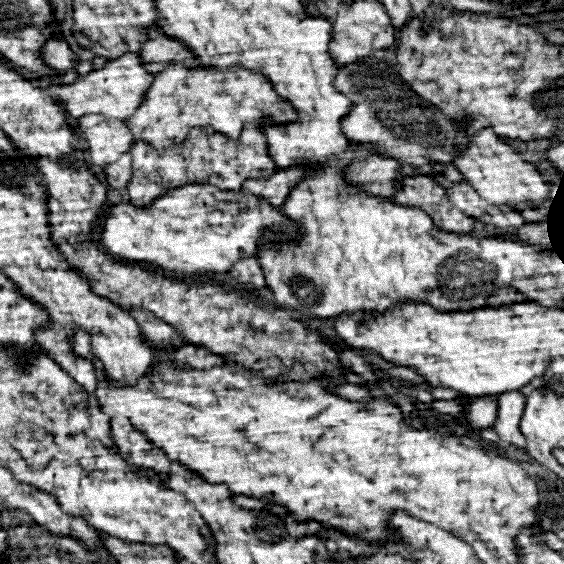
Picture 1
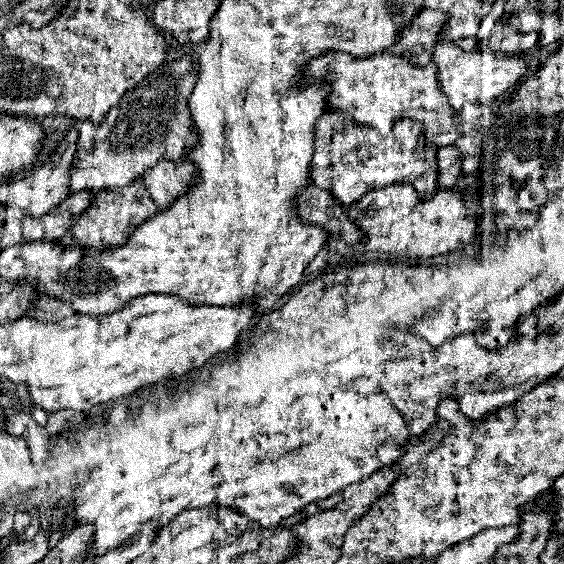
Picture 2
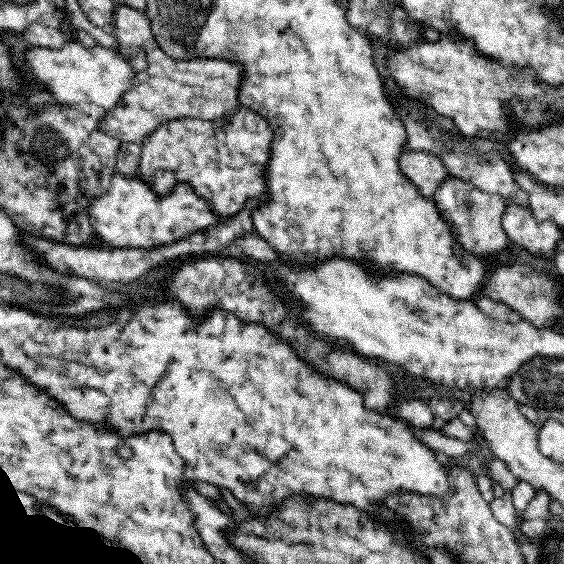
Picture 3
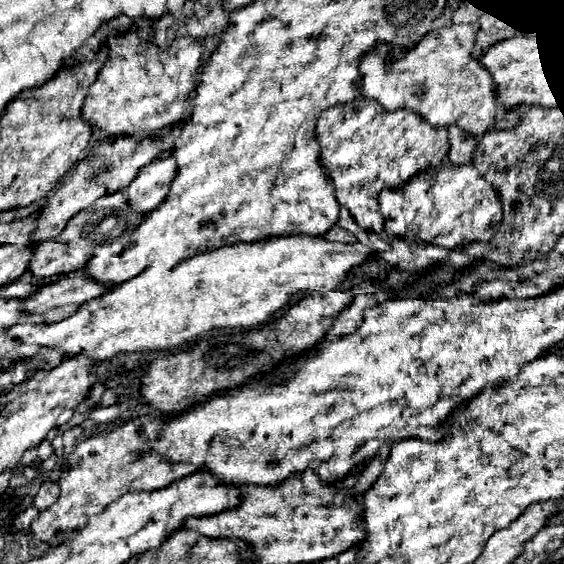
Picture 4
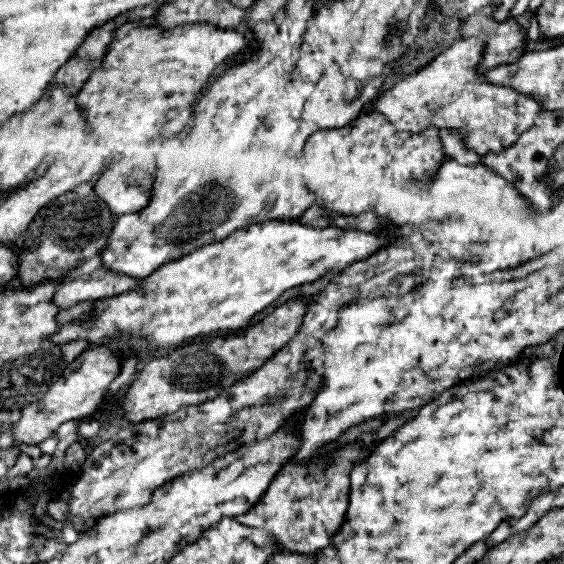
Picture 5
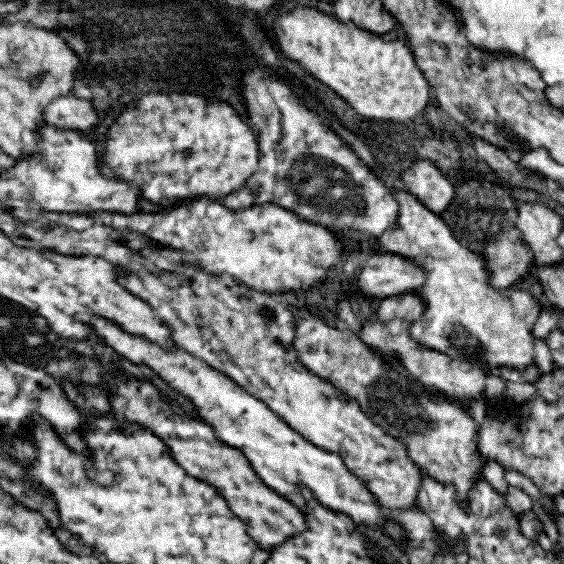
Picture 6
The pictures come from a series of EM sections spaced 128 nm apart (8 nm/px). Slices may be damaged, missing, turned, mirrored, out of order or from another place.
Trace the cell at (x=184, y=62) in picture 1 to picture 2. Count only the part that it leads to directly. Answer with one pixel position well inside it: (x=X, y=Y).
(x=423, y=33)

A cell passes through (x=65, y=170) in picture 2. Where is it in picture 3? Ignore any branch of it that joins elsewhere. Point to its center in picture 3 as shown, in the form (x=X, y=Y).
(x=547, y=205)

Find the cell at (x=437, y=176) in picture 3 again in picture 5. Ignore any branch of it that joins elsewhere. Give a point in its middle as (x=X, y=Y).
(x=125, y=186)

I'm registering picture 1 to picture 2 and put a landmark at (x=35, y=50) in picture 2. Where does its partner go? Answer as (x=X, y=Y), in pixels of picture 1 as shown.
(x=533, y=78)

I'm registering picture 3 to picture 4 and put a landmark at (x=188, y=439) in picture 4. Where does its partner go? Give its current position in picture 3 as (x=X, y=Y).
(x=366, y=452)

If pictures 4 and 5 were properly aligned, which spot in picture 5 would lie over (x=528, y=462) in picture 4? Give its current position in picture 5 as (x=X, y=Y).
(x=529, y=454)

